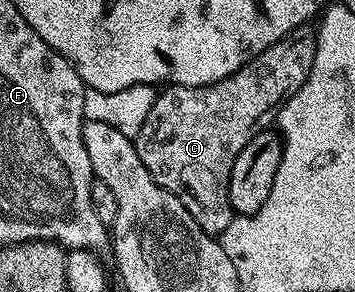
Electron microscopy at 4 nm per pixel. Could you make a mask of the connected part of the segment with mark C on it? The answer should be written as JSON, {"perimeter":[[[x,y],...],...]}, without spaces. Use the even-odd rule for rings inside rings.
{"perimeter":[[[310,25],[298,26],[277,40],[277,44],[265,48],[261,56],[249,60],[249,64],[233,72],[233,76],[225,76],[225,80],[208,86],[168,85],[156,93],[153,108],[149,108],[149,116],[145,116],[145,124],[141,124],[141,132],[133,140],[137,156],[141,156],[141,164],[149,168],[149,176],[153,176],[161,188],[173,192],[173,196],[185,204],[189,216],[197,220],[206,234],[220,236],[229,226],[233,211],[227,189],[233,172],[233,160],[237,160],[241,148],[245,148],[253,136],[268,129],[278,119],[279,109],[295,95],[301,84],[305,84],[313,68],[315,36],[316,31]]]}

